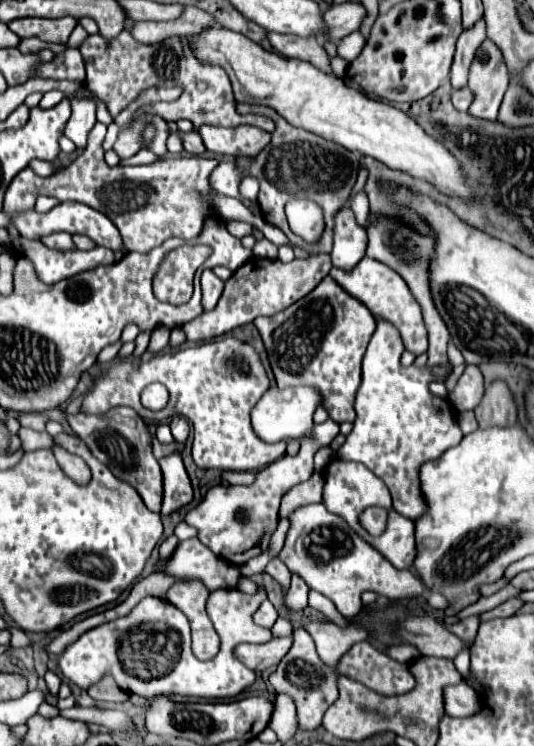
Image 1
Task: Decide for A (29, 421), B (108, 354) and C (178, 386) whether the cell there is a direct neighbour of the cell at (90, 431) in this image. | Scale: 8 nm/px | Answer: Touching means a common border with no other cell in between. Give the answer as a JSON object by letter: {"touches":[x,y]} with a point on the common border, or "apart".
{"A":"apart","B":"apart","C":{"touches":[112,409]}}

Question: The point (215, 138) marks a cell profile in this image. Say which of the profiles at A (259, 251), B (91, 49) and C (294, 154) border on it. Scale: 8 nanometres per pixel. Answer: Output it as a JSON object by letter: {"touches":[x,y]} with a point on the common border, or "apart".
{"A":"apart","B":{"touches":[236,126]},"C":{"touches":[262,149]}}

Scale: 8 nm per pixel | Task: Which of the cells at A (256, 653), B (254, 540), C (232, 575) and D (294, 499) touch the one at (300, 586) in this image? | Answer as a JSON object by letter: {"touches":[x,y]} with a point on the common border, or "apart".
{"A":"apart","B":"apart","C":"apart","D":"apart"}

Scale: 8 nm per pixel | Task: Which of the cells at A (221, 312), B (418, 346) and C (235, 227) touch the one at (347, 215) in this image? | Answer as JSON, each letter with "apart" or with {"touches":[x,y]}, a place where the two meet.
{"A":{"touches":[330,260]},"B":{"touches":[351,268]},"C":"apart"}

